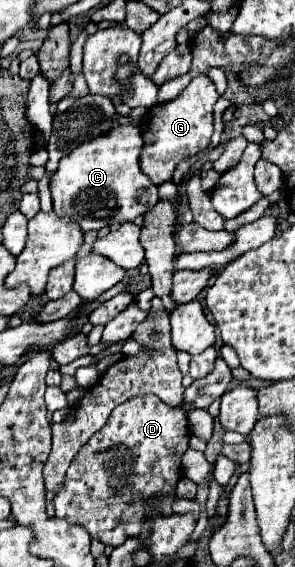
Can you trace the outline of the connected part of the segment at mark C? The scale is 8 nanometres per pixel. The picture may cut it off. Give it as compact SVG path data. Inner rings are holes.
M121 125L115 127L111 133L101 135L97 139L91 139L83 143L83 147L73 149L69 155L65 155L59 161L59 169L51 175L51 197L53 197L53 209L59 215L67 215L69 219L75 219L83 231L99 231L103 227L119 227L125 221L133 221L139 215L145 215L147 209L155 207L159 203L157 187L143 175L139 167L139 155L143 151L143 137L139 127L135 125Z

